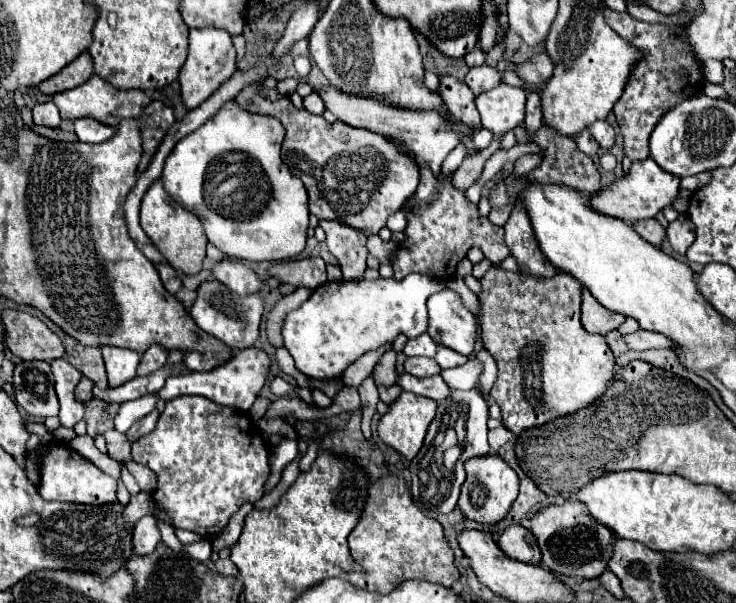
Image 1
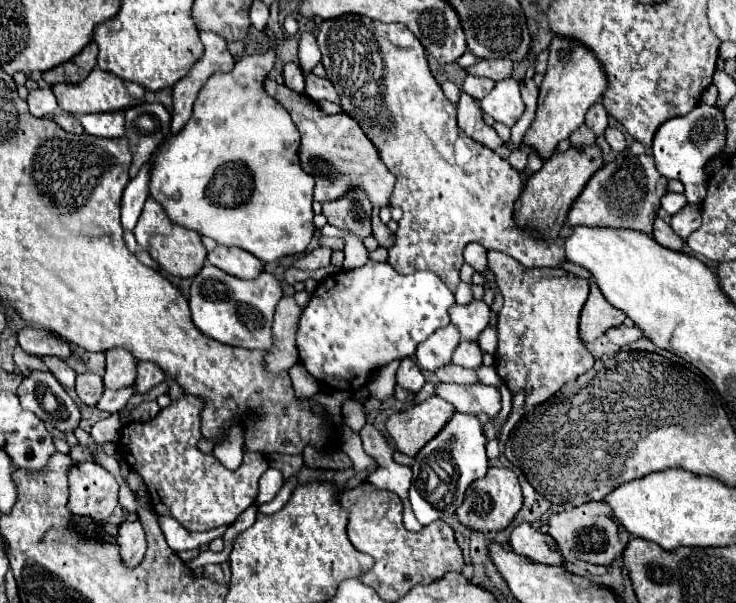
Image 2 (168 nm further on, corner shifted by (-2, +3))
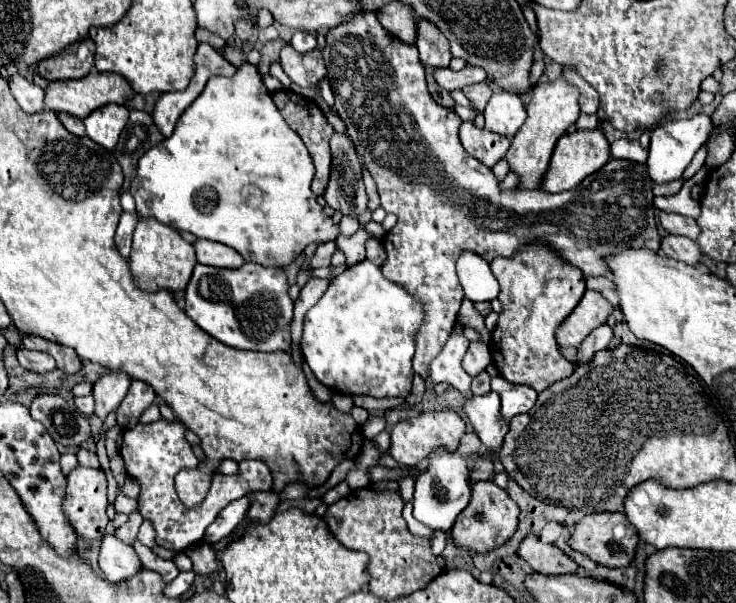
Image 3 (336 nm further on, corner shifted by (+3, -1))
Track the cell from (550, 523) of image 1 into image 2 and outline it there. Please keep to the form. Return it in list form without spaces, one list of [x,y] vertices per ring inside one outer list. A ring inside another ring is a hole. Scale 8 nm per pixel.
[[[606,502],[582,504],[570,512],[560,512],[556,516],[550,516],[548,526],[550,526],[548,534],[558,542],[558,548],[562,550],[562,554],[568,562],[584,560],[584,562],[592,562],[592,564],[610,566],[618,556],[622,556],[622,552],[630,540],[626,528],[614,518],[614,514]]]

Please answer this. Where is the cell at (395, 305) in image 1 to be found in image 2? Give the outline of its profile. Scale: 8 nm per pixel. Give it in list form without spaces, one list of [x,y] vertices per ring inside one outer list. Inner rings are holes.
[[[368,260],[364,266],[354,270],[340,270],[324,278],[316,286],[310,304],[302,312],[298,338],[296,338],[300,362],[316,380],[336,390],[354,394],[368,384],[368,378],[374,370],[394,360],[414,356],[416,346],[420,342],[424,342],[438,328],[448,326],[450,304],[454,304],[454,294],[432,272],[416,272],[402,276],[394,268],[390,268],[388,262],[374,262],[374,260]]]

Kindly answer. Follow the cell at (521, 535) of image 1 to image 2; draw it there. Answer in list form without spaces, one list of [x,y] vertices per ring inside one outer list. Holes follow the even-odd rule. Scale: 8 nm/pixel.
[[[526,522],[520,524],[518,528],[514,528],[512,538],[510,538],[510,546],[514,552],[528,556],[534,562],[556,564],[556,566],[564,564],[564,558],[562,558],[562,552],[558,550],[556,540]]]

